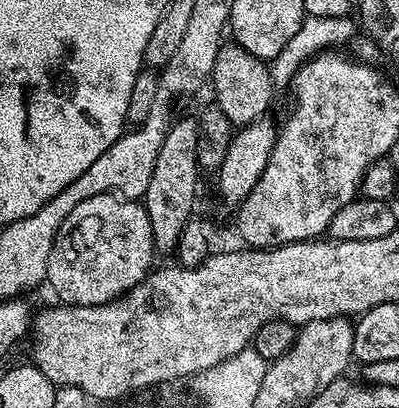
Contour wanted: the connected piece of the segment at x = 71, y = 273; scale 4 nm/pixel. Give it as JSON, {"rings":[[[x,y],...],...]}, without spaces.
{"rings":[[[101,193],[95,197],[84,199],[84,203],[80,203],[80,207],[76,207],[76,211],[72,211],[68,215],[68,219],[64,219],[64,223],[56,235],[56,243],[52,247],[52,255],[48,259],[46,281],[48,285],[54,288],[54,293],[58,296],[57,300],[59,302],[68,305],[103,305],[124,296],[129,289],[139,285],[146,278],[146,274],[151,272],[152,266],[155,264],[155,262],[153,263],[154,257],[156,258],[156,250],[154,240],[152,239],[152,223],[148,223],[145,204],[139,203],[134,199],[127,199],[121,195],[115,195],[114,193]]]}

